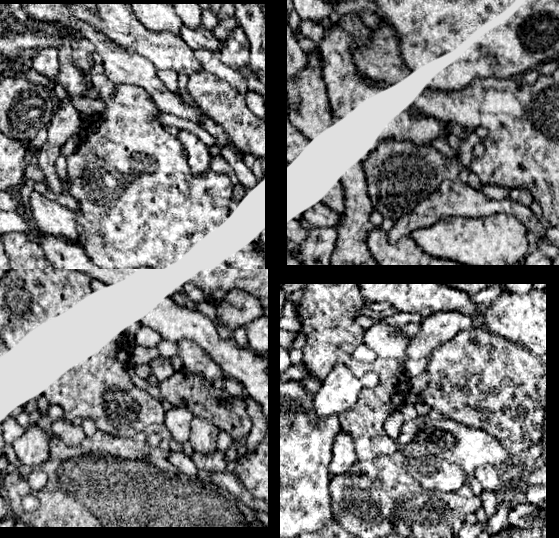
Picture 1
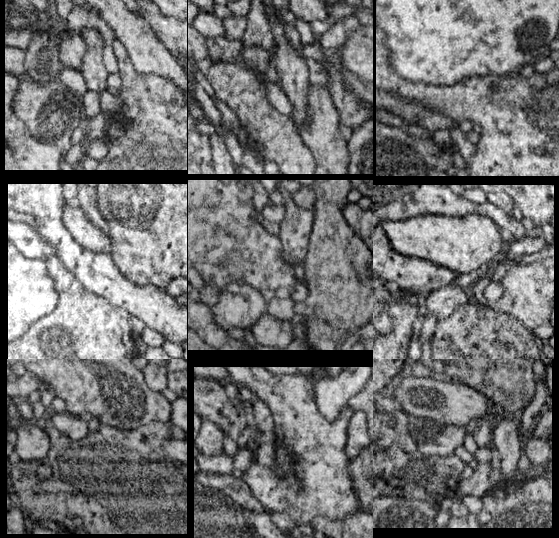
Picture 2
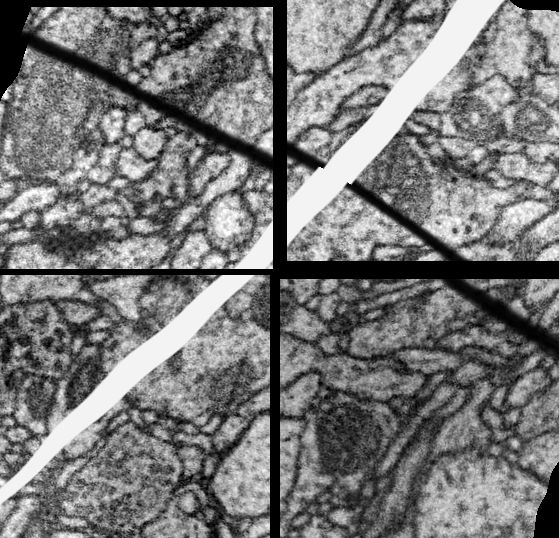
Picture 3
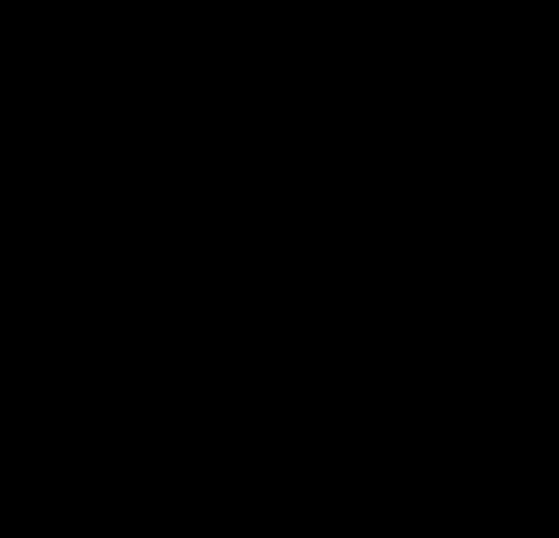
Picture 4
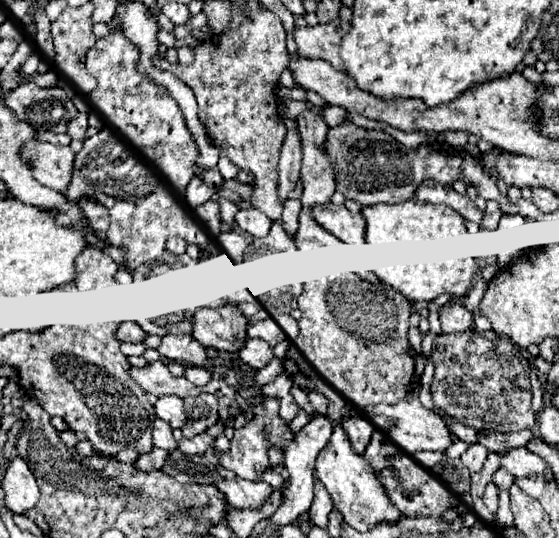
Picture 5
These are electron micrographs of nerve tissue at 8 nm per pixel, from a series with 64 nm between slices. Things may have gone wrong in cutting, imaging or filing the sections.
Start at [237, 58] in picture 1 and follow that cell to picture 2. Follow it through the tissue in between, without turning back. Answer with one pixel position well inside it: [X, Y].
[257, 34]

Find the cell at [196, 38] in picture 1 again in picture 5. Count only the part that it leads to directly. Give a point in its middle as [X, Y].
[179, 13]

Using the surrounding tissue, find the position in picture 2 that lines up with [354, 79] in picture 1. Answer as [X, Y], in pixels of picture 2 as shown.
[356, 87]

